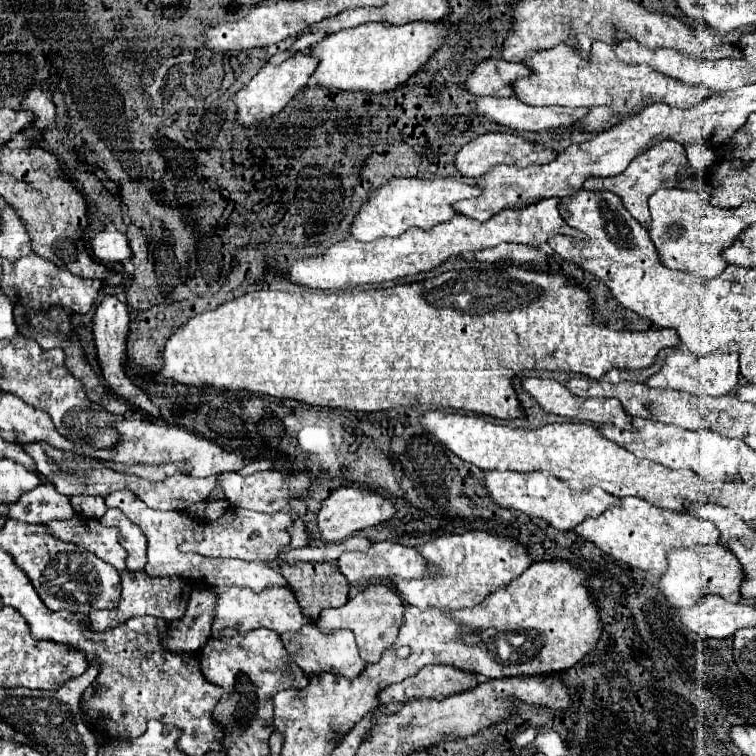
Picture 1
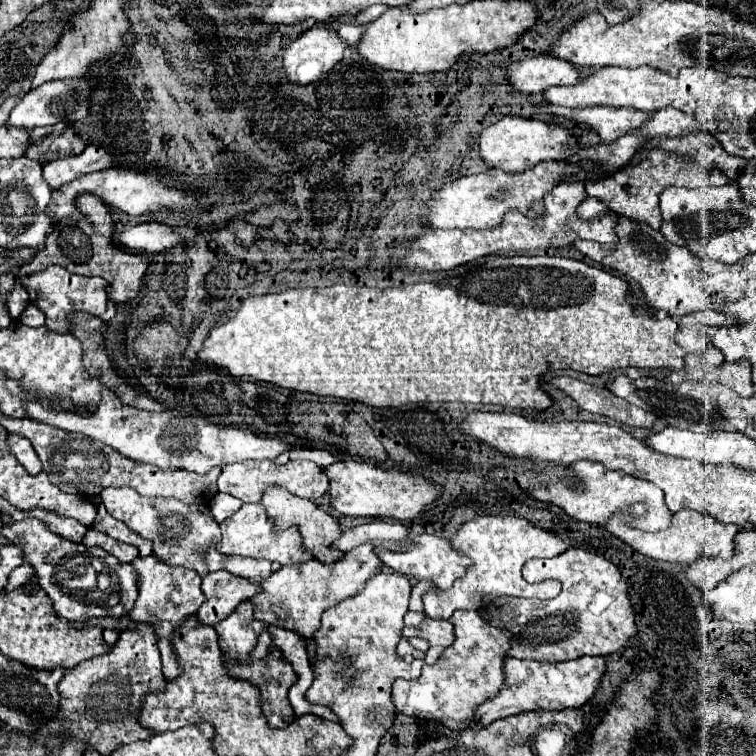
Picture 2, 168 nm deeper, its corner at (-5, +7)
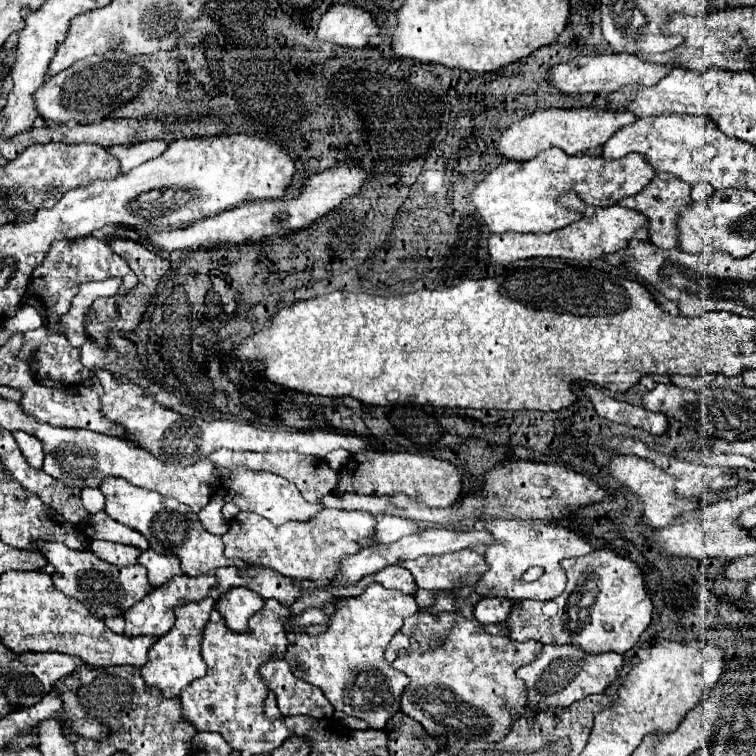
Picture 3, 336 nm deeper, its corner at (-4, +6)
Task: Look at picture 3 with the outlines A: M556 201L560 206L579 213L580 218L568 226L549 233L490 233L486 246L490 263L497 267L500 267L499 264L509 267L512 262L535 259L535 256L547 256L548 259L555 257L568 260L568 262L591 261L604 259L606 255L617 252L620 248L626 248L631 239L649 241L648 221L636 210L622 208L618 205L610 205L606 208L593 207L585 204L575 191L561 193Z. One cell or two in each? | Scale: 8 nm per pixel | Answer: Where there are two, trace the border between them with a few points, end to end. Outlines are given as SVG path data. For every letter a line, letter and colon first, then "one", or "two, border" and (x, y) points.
A: one

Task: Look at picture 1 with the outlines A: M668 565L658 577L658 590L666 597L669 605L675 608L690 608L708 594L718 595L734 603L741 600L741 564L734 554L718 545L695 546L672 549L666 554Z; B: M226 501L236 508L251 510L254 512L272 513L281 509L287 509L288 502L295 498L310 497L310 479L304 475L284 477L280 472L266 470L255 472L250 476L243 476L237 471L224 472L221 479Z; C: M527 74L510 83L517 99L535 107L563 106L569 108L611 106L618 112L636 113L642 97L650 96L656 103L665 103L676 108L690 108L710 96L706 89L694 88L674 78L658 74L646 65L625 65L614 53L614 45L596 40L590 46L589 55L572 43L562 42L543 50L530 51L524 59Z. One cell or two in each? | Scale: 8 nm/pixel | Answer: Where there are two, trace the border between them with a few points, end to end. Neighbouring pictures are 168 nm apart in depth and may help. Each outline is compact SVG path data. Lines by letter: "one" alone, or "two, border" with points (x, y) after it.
A: one
B: one
C: one

